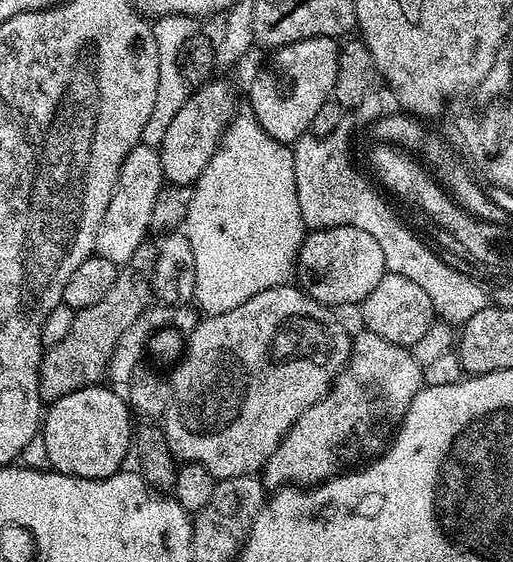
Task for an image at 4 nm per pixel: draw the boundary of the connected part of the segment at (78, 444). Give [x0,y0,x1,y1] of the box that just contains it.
[42,386,134,479]

